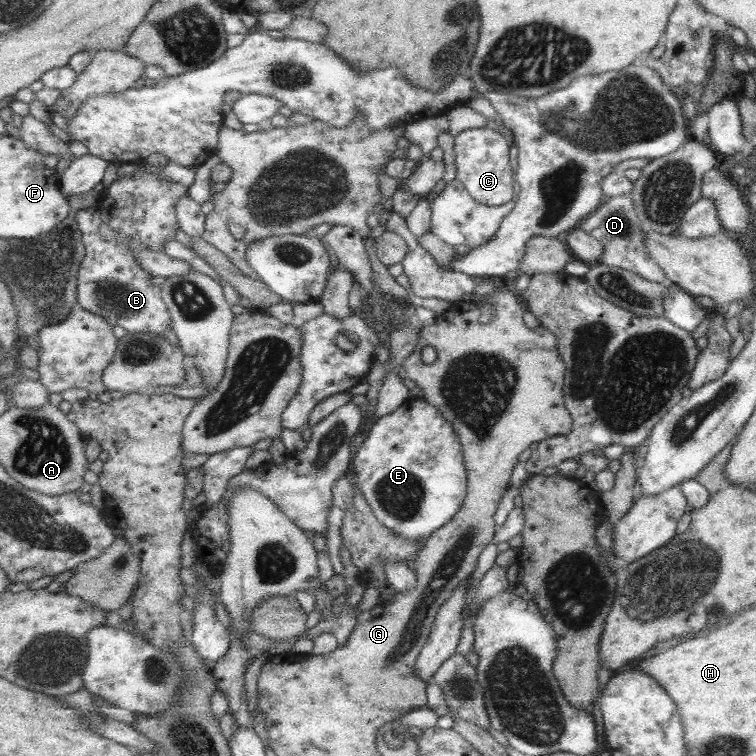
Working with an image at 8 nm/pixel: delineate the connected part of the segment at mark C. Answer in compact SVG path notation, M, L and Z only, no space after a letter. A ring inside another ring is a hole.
M487 126L472 128L455 136L457 179L464 182L466 192L475 202L486 206L502 206L512 201L516 178L512 174L509 152L509 146L504 137Z

